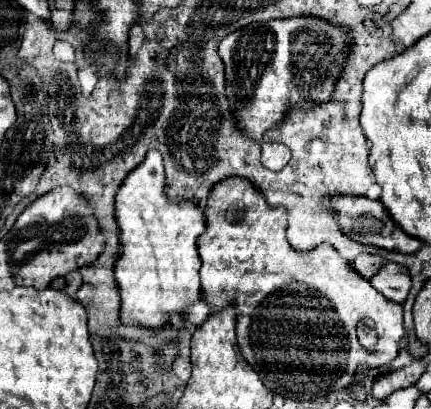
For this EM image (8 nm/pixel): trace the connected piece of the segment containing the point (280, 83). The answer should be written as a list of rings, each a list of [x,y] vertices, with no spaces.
[[[297,16],[249,24],[219,44],[225,64],[227,102],[243,138],[261,142],[269,128],[285,122],[293,108],[315,108],[331,100],[351,52],[351,30],[319,16]]]

